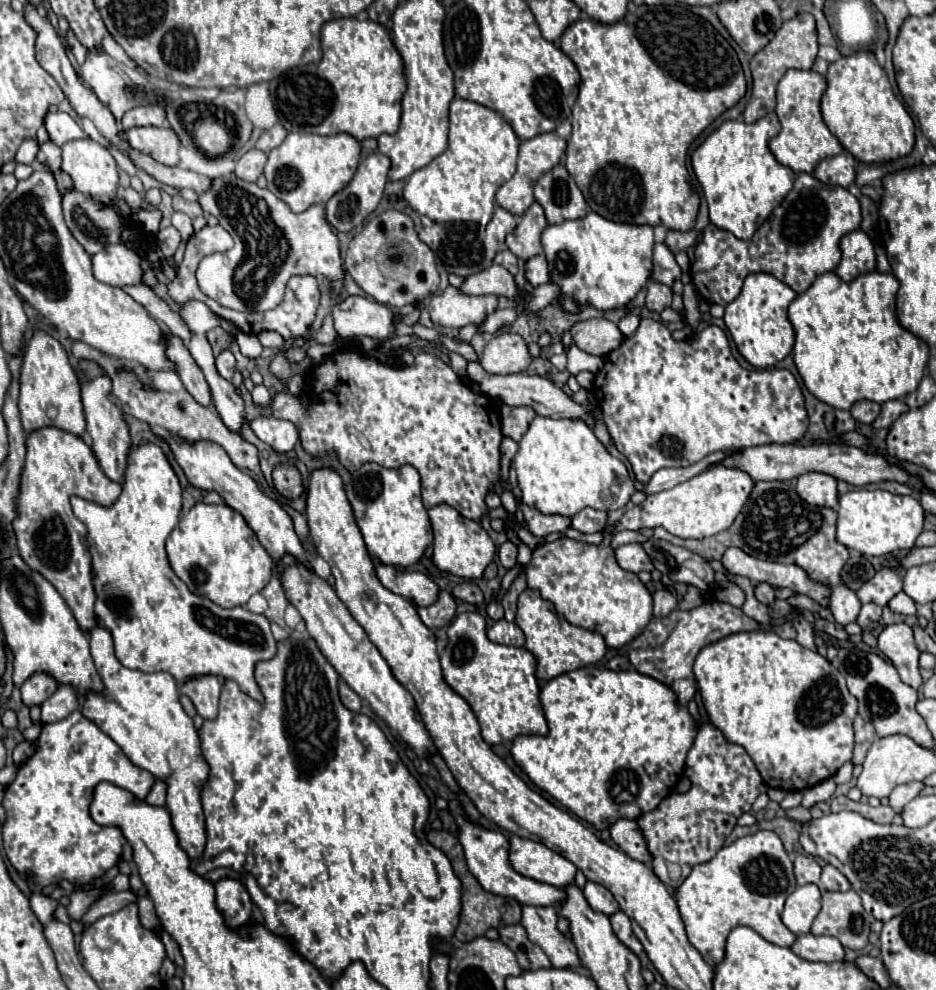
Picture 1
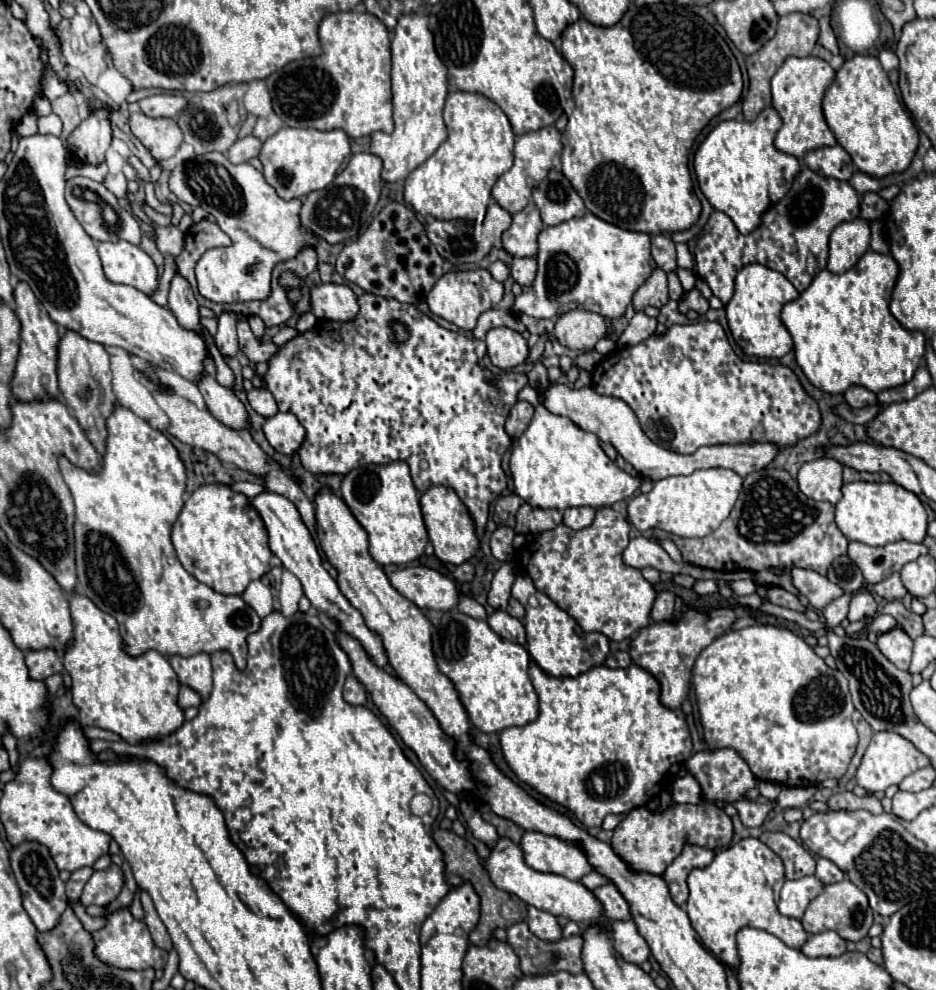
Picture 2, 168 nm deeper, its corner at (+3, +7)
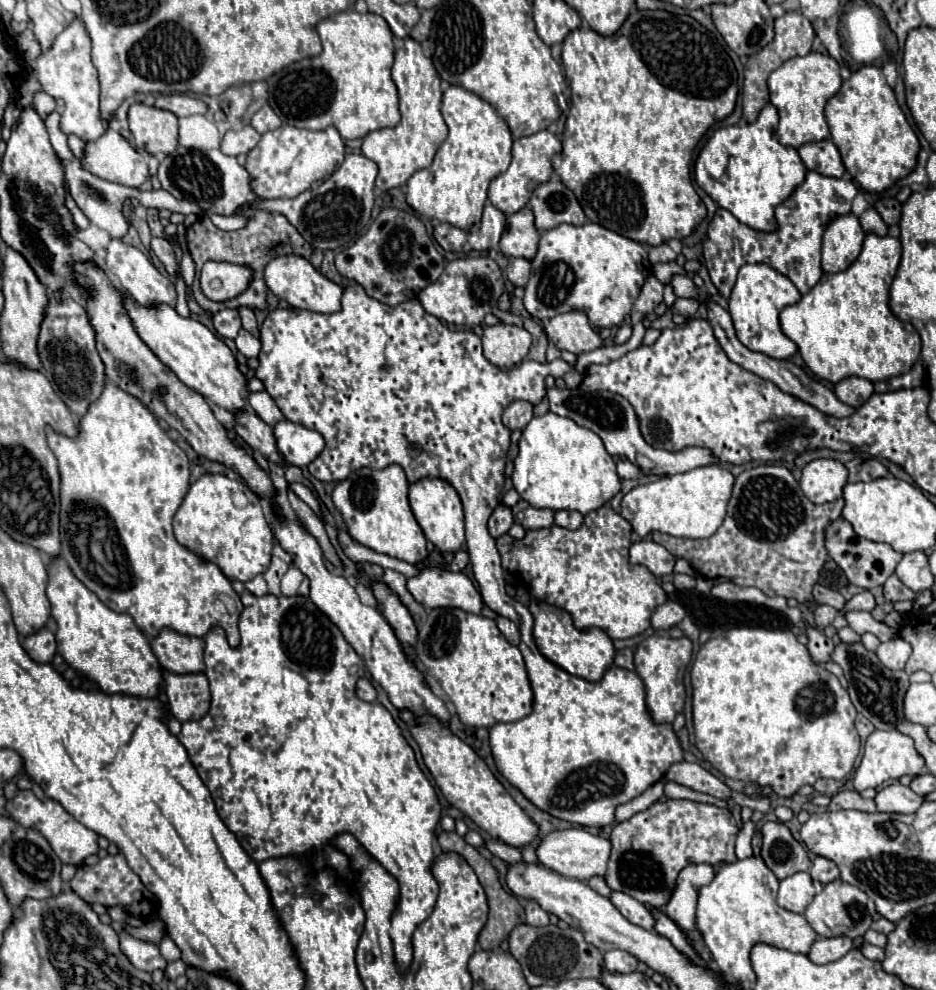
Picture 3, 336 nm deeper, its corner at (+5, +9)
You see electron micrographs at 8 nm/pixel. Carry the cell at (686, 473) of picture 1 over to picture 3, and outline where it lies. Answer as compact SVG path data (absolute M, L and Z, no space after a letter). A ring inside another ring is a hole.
M551 411L543 417L533 417L523 429L511 479L519 495L533 507L547 507L553 511L569 509L581 515L603 507L621 491L615 463L605 451L601 437Z

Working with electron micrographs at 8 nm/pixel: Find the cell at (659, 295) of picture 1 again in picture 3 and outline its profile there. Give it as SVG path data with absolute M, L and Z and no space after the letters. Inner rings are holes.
M649 275L637 301L633 303L633 309L631 309L631 321L633 325L641 323L643 317L647 313L651 313L659 303L663 301L663 283L655 277L655 275Z

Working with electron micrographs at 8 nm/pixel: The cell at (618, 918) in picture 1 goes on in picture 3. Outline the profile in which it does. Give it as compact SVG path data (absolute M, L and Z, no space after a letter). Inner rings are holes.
M613 949L613 951L607 951L605 953L605 969L609 973L633 973L637 971L637 957L625 953L625 951L619 951L619 949Z

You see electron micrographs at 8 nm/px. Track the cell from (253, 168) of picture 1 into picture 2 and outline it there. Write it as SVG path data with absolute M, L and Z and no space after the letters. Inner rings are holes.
M253 135L249 137L243 137L243 139L237 139L233 143L233 147L229 149L229 161L231 163L247 163L249 159L257 157L259 151L261 151L261 141Z

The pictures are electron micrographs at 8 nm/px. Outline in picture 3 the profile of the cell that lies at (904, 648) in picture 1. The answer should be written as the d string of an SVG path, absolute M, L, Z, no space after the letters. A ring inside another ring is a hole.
M893 637L885 643L879 645L877 649L877 657L879 661L887 667L887 669L893 669L893 671L899 671L905 667L907 659L911 655L911 645L899 637Z

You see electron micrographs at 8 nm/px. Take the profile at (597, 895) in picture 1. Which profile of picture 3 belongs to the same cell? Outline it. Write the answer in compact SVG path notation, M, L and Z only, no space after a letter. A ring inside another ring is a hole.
M615 891L615 893L611 895L611 903L613 903L613 905L621 911L621 915L627 917L631 923L641 925L641 927L647 929L647 931L653 931L653 927L655 927L655 917L651 915L651 911L649 911L643 903L635 901L633 897L629 897L629 895L625 895L625 893L619 893L619 891Z

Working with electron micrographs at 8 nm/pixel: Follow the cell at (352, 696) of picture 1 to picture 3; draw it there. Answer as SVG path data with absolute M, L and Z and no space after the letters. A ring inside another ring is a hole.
M359 679L359 683L357 683L357 697L363 699L363 701L375 701L377 691L375 691L375 687L371 685L369 679Z

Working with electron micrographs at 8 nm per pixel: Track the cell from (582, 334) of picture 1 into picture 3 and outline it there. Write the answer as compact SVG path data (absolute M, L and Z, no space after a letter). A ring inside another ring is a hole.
M579 311L561 313L553 317L545 325L545 333L559 351L585 353L585 351L593 351L603 345L603 339L589 325L587 315Z

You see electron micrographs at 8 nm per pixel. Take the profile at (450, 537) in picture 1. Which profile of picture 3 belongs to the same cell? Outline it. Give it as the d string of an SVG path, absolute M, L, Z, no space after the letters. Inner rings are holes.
M433 477L433 479L419 479L415 483L409 483L409 505L413 509L413 515L417 517L417 523L421 525L425 537L435 543L439 551L457 551L465 541L465 529L463 529L463 507L457 491L451 483L445 479Z

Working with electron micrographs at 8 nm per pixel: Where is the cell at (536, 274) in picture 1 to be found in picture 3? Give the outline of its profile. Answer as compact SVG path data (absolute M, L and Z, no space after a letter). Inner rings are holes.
M509 259L509 265L505 269L505 277L515 287L525 287L529 281L529 273L531 273L531 263L527 259Z

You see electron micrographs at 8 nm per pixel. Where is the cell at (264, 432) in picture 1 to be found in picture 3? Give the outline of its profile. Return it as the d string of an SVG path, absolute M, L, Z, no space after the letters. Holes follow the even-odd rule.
M279 421L273 427L273 433L277 437L277 447L283 453L285 461L289 465L307 467L311 461L319 457L319 453L325 449L325 439L321 433L311 431L303 425L291 423L291 421Z

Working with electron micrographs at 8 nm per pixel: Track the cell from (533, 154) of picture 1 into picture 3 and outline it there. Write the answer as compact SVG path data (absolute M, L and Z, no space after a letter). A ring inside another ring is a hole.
M547 129L545 131L539 131L539 133L533 133L529 137L521 137L521 139L515 139L512 146L512 160L509 169L505 173L501 173L499 177L495 177L489 185L489 201L499 209L503 211L505 215L511 215L511 213L517 213L519 209L523 209L527 203L529 203L529 197L533 195L533 189L545 181L549 181L551 173L553 173L553 167L551 167L551 157L555 153L561 151L561 141L549 133Z

